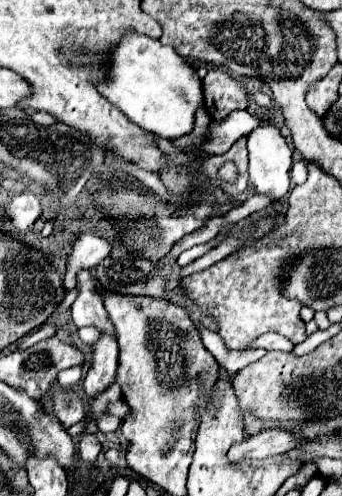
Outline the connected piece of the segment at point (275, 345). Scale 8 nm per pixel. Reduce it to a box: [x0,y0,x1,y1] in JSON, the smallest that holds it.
[247,333,293,351]

